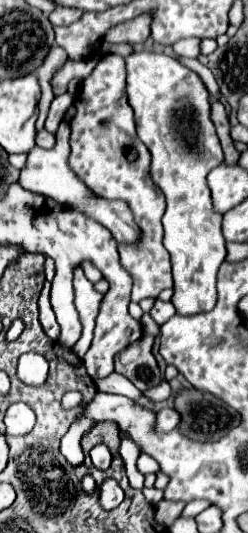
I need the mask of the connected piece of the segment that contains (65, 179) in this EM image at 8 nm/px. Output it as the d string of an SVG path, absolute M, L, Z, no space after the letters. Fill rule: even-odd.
M60 122L54 148L44 150L40 146L34 146L34 150L28 152L28 162L22 168L20 180L18 180L20 186L30 190L30 192L48 196L48 198L52 198L60 204L66 204L66 206L94 218L96 222L104 224L118 242L136 242L138 226L134 224L134 218L132 218L130 208L126 206L126 202L102 198L102 196L94 194L90 188L86 188L86 184L82 180L78 180L74 170L68 166L68 158L70 158L70 126L66 122Z

